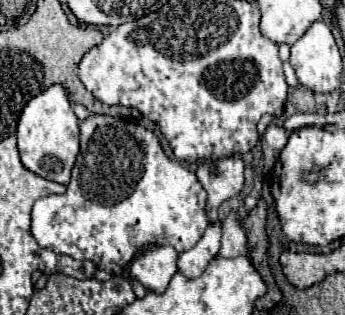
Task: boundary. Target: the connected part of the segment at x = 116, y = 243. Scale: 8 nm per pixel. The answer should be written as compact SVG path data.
M91 114L87 120L83 120L79 124L81 128L81 152L77 156L77 162L73 166L73 172L71 172L71 182L67 184L67 192L61 194L61 196L45 196L41 200L35 202L33 206L33 212L31 212L31 234L33 238L37 240L39 246L47 248L47 250L53 250L57 254L67 254L67 256L73 256L75 260L91 260L97 268L103 268L107 270L109 274L123 274L125 266L137 256L141 254L141 250L147 250L149 246L153 244L169 244L173 246L177 252L185 252L189 248L193 248L197 244L197 240L201 238L201 234L205 232L207 228L207 212L205 212L205 202L207 202L207 194L201 186L201 182L197 182L197 176L193 172L189 172L185 166L181 166L179 162L173 162L165 156L157 136L137 124L137 122L131 122L131 120L123 120L123 118L113 118L113 116L101 116L101 114Z

